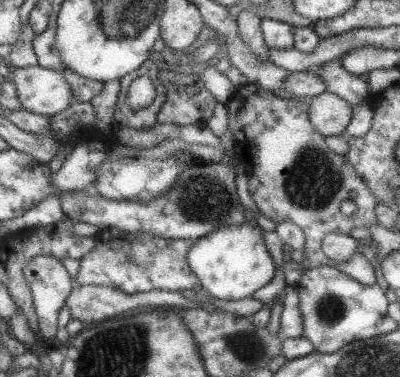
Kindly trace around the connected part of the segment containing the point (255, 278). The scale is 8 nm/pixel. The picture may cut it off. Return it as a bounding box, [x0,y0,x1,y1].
[187,223,276,300]

